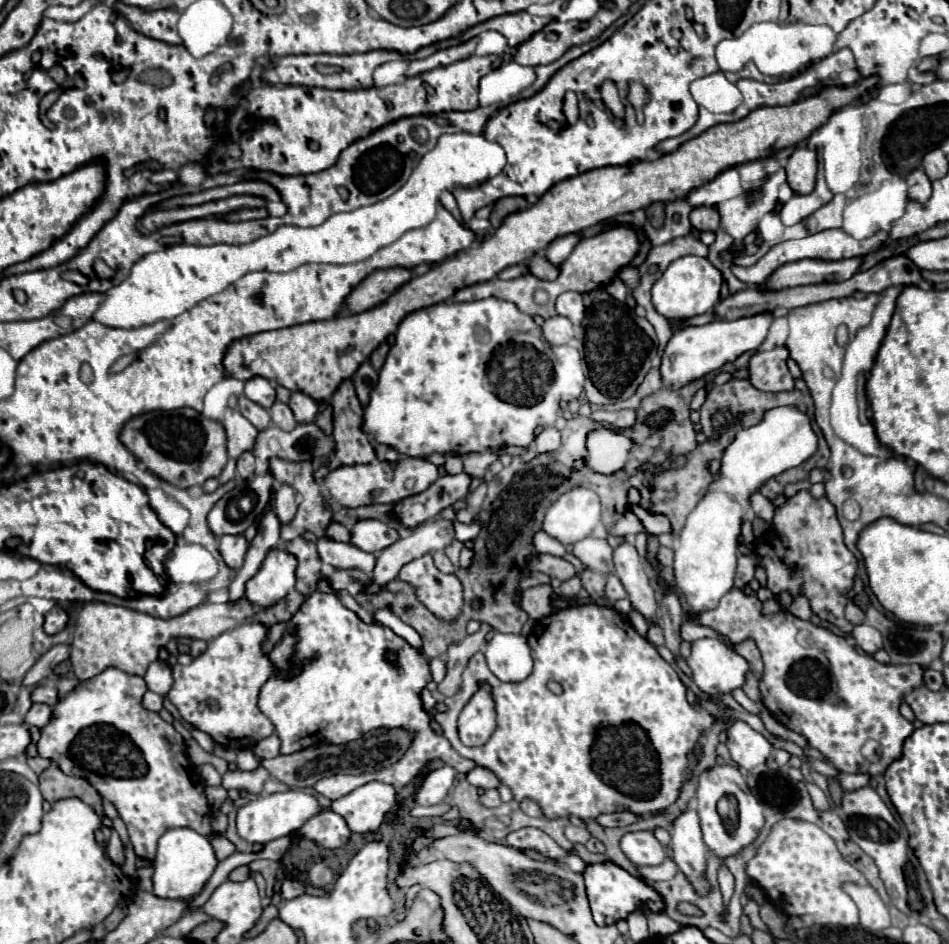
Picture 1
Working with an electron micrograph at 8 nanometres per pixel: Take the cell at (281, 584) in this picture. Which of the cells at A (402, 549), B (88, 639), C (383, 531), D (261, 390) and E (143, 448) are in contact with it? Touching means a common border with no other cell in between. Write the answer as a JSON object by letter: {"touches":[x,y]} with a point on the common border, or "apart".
{"A":"apart","B":{"touches":[250,602]},"C":"apart","D":"apart","E":"apart"}

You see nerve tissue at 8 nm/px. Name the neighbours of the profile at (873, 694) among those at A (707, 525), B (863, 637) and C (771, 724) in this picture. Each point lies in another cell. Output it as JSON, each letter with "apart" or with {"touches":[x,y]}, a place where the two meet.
{"A":{"touches":[718,602]},"B":{"touches":[861,650]},"C":{"touches":[782,724]}}

